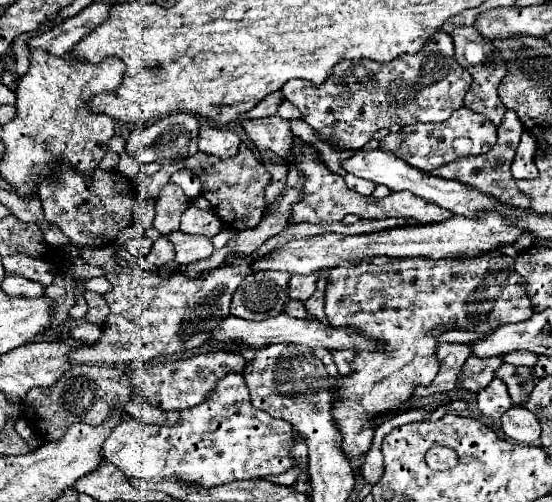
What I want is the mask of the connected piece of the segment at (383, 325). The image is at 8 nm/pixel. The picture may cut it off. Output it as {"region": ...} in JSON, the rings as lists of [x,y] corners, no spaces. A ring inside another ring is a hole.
{"region":[[[488,251],[478,257],[462,259],[392,259],[386,255],[376,255],[372,259],[362,259],[360,263],[340,263],[336,267],[322,271],[328,279],[326,285],[326,311],[330,325],[350,325],[366,333],[370,339],[386,343],[384,353],[356,353],[358,357],[352,363],[352,375],[338,379],[340,397],[332,403],[334,419],[342,433],[342,449],[348,457],[358,457],[366,453],[372,445],[374,425],[372,417],[396,411],[404,401],[412,397],[416,385],[428,385],[440,369],[436,359],[439,345],[437,337],[448,329],[464,329],[488,333],[500,323],[518,323],[528,321],[534,311],[530,297],[526,295],[526,281],[516,273],[512,257],[499,251]]]}

